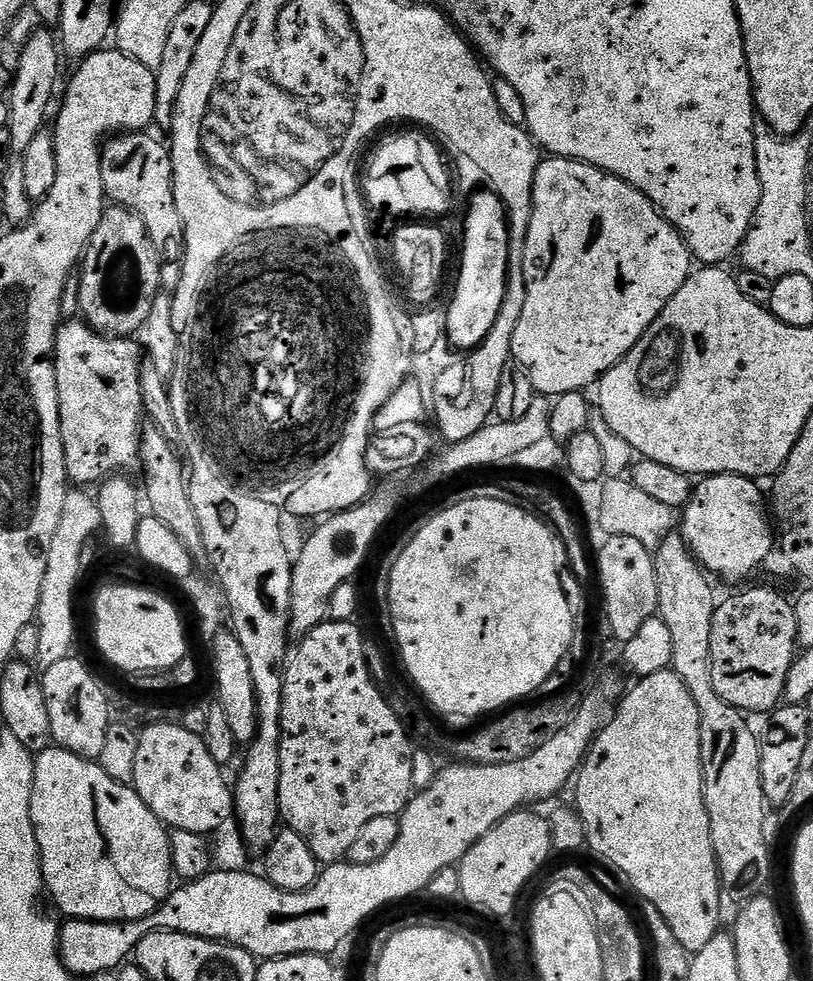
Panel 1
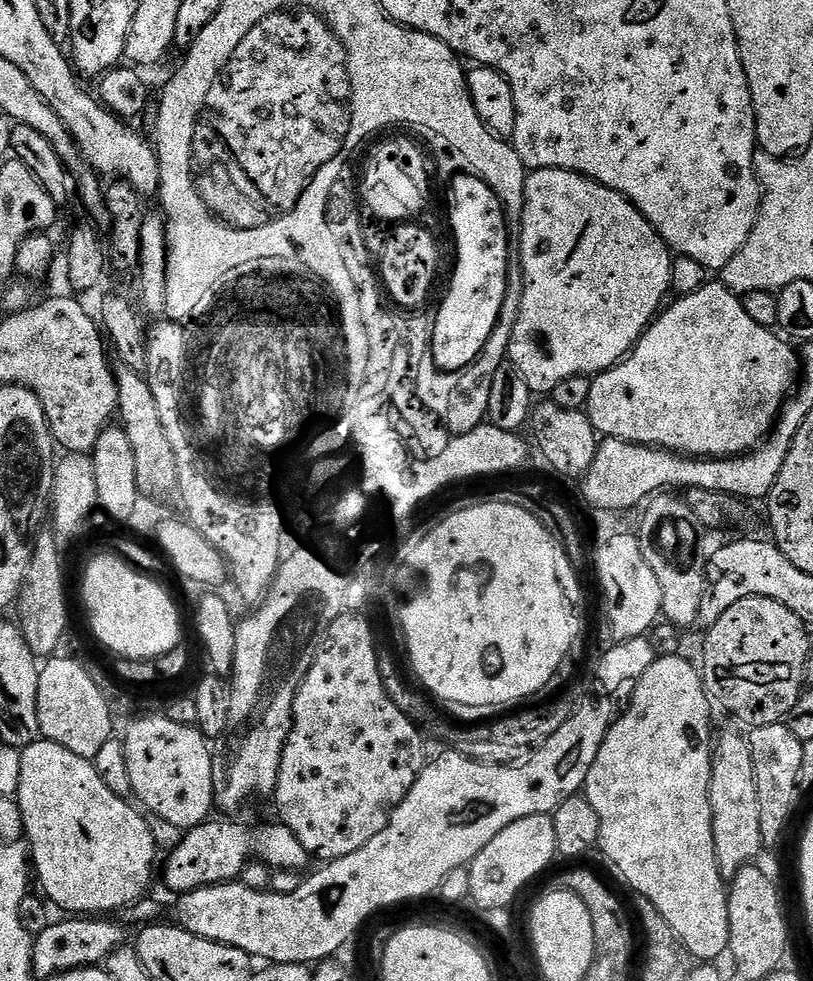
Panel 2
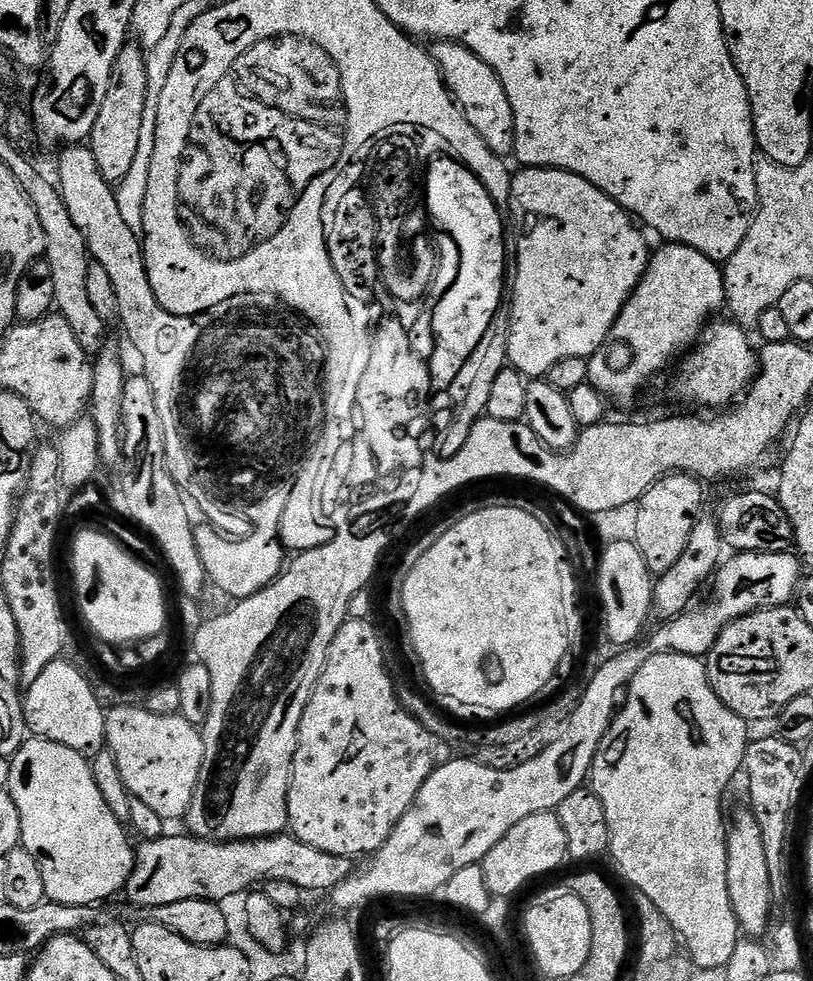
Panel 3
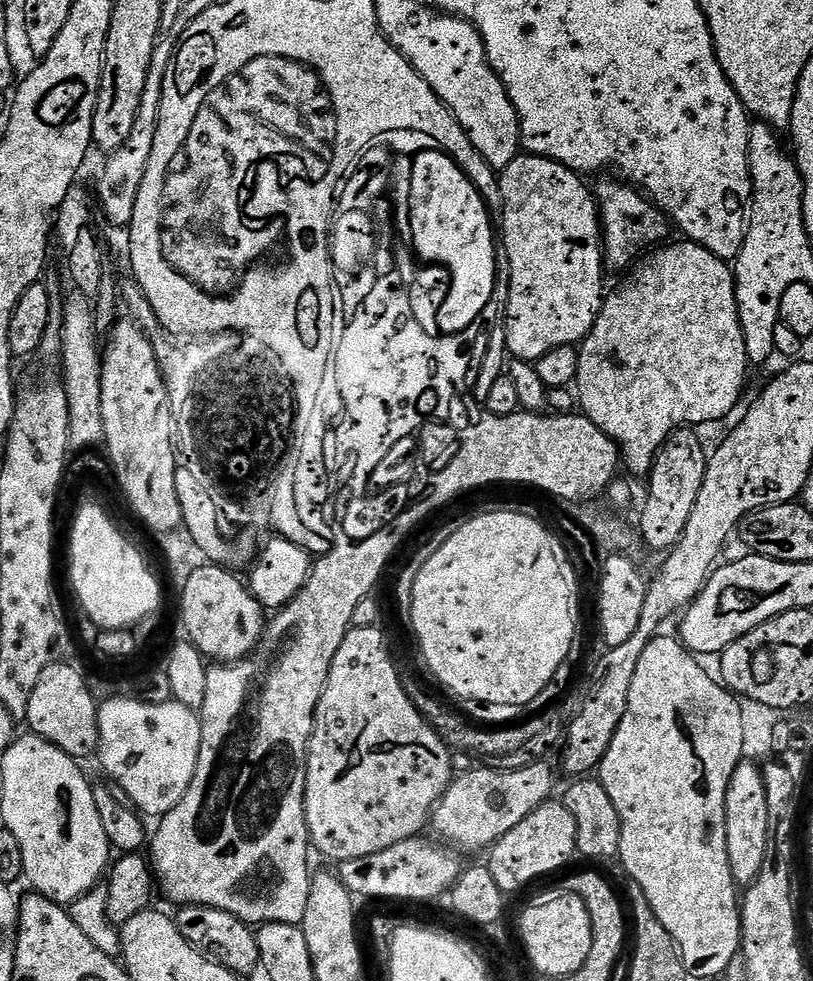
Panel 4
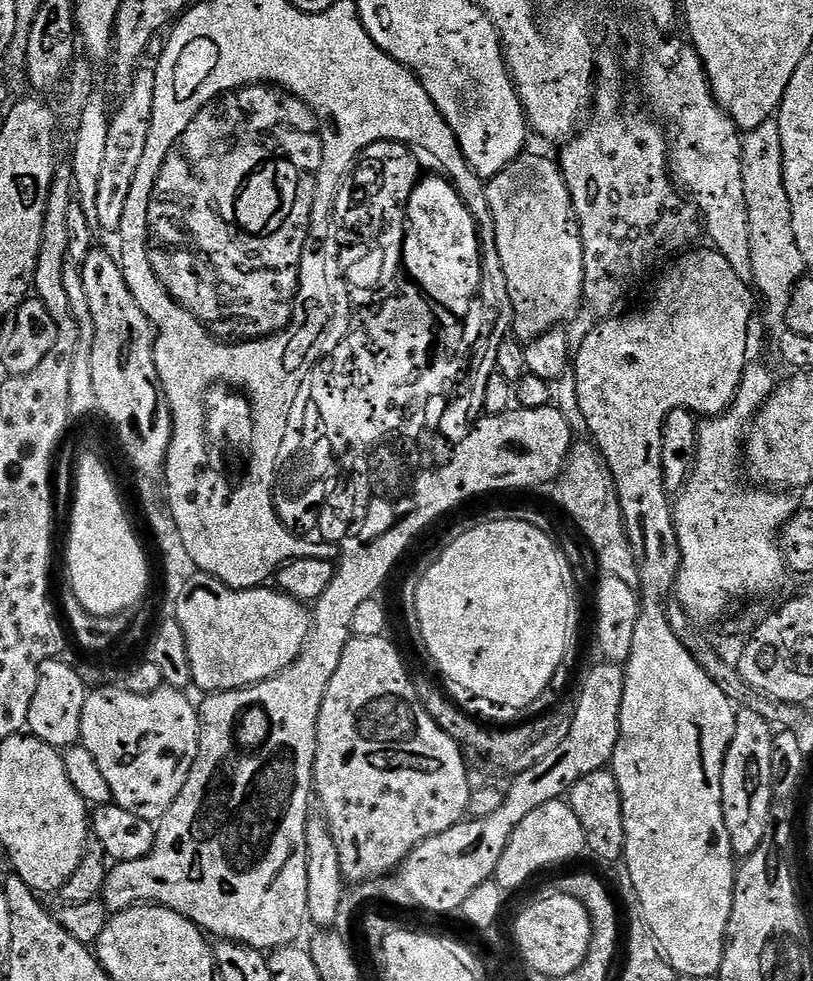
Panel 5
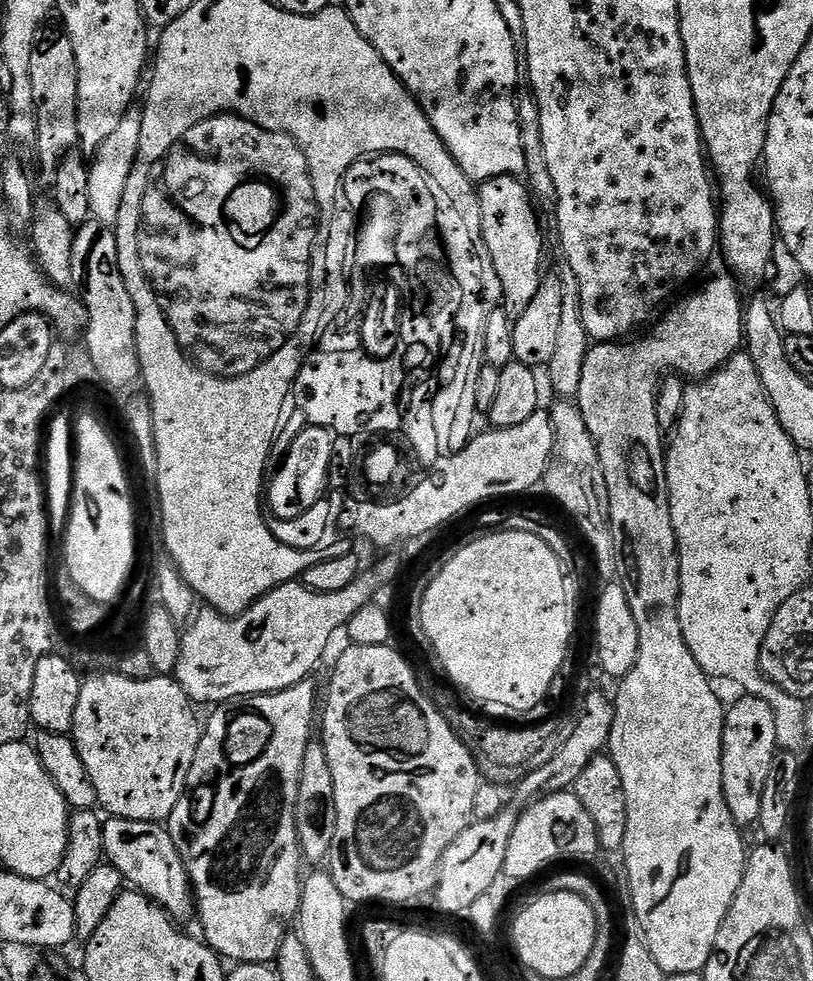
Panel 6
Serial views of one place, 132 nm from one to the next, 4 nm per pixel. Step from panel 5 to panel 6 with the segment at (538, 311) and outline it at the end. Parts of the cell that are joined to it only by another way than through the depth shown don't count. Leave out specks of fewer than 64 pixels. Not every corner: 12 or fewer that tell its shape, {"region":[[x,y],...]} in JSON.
{"region":[[519,176],[479,185],[482,234],[509,309],[534,302],[544,232]]}

